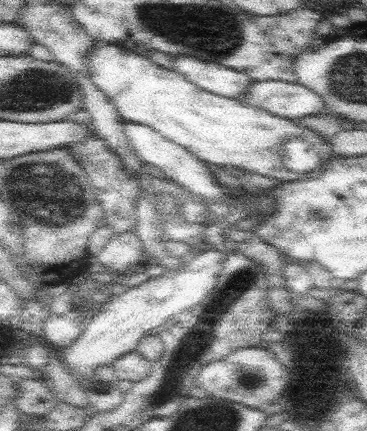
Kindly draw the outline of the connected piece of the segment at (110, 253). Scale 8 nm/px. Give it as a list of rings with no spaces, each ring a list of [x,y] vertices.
[[[135,230],[115,234],[108,240],[100,253],[93,260],[107,266],[108,274],[128,274],[125,271],[135,264],[139,264],[145,257],[143,241]]]

